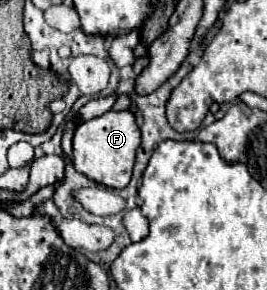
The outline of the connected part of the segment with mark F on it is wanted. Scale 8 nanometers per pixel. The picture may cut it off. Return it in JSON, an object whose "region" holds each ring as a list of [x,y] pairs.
{"region":[[[107,111],[95,119],[83,121],[73,137],[73,165],[87,179],[111,187],[123,189],[131,181],[135,153],[141,143],[141,131],[131,111]]]}

